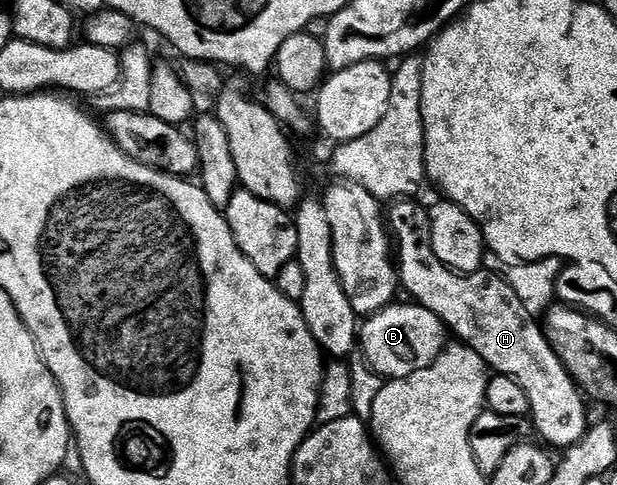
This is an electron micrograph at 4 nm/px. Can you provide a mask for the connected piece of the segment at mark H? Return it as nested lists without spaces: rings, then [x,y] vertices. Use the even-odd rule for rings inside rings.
[[[398,199],[388,209],[388,229],[396,246],[401,288],[405,292],[407,289],[417,304],[441,319],[461,344],[476,351],[495,374],[516,379],[516,383],[524,387],[524,395],[528,395],[530,417],[537,436],[539,433],[547,446],[555,445],[558,451],[569,449],[582,440],[588,428],[587,402],[550,346],[543,326],[524,311],[524,303],[520,303],[516,291],[512,291],[497,272],[456,273],[440,263],[436,251],[432,251],[429,208],[418,203],[414,199]]]

